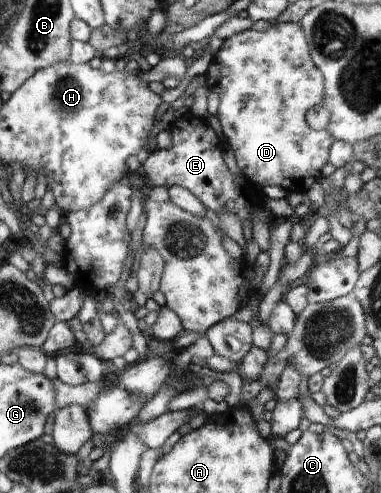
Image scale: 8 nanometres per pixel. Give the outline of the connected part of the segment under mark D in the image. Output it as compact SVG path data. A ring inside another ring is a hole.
M276 21L276 25L266 31L250 28L226 39L220 50L213 55L212 63L204 77L205 88L216 93L220 99L216 116L222 125L226 144L234 151L236 163L244 177L261 186L276 185L289 193L306 194L320 179L320 171L328 161L328 149L334 145L335 136L327 128L314 130L306 122L308 109L323 105L326 85L323 73L310 57L300 22Z

